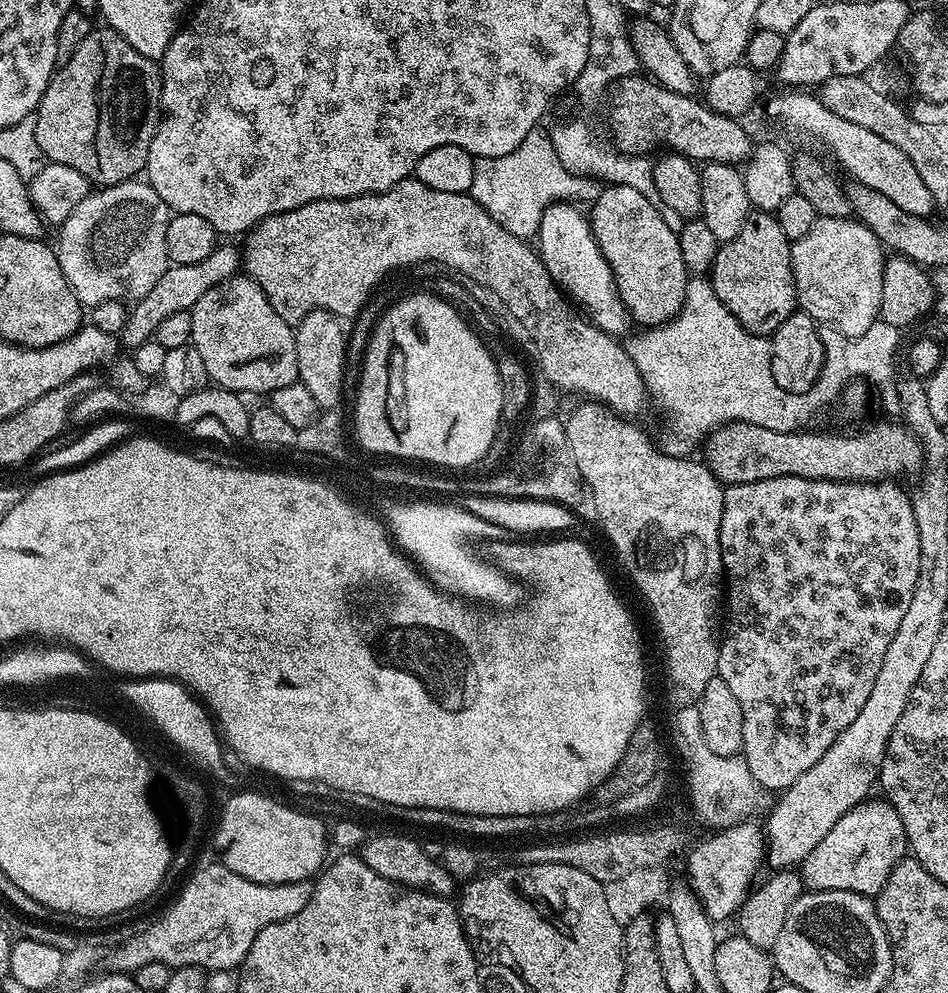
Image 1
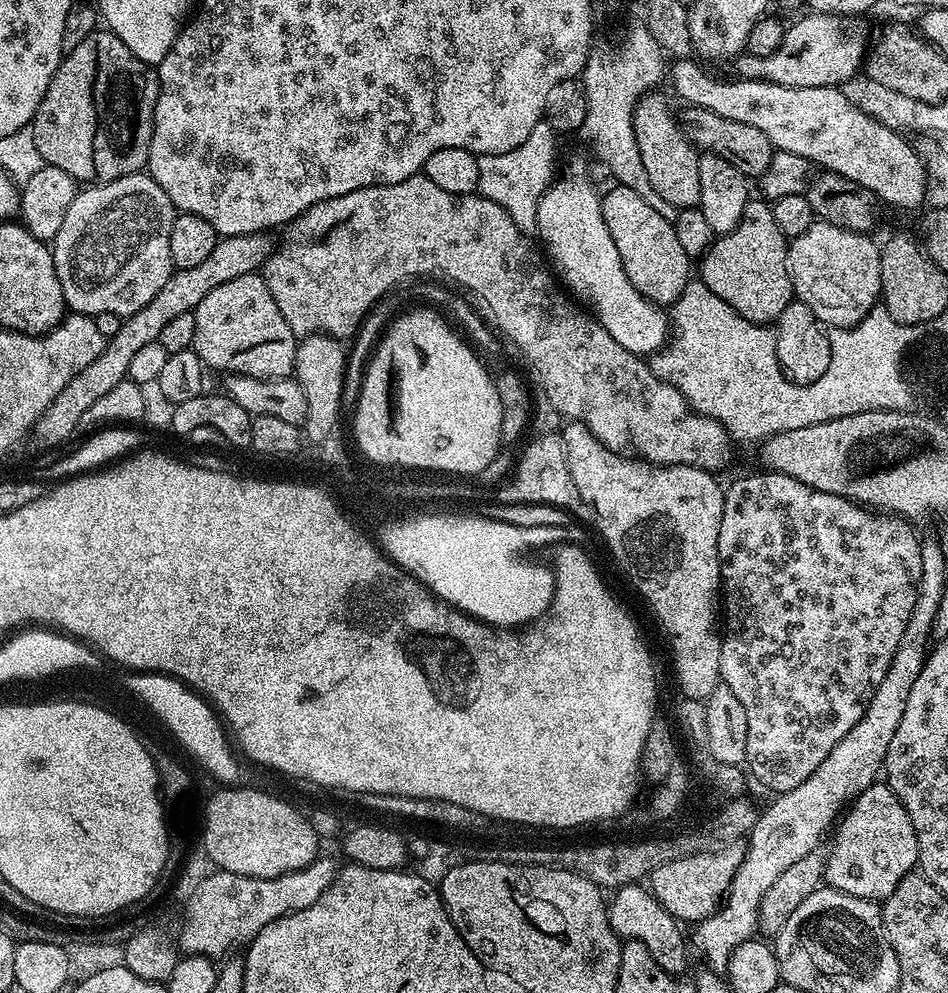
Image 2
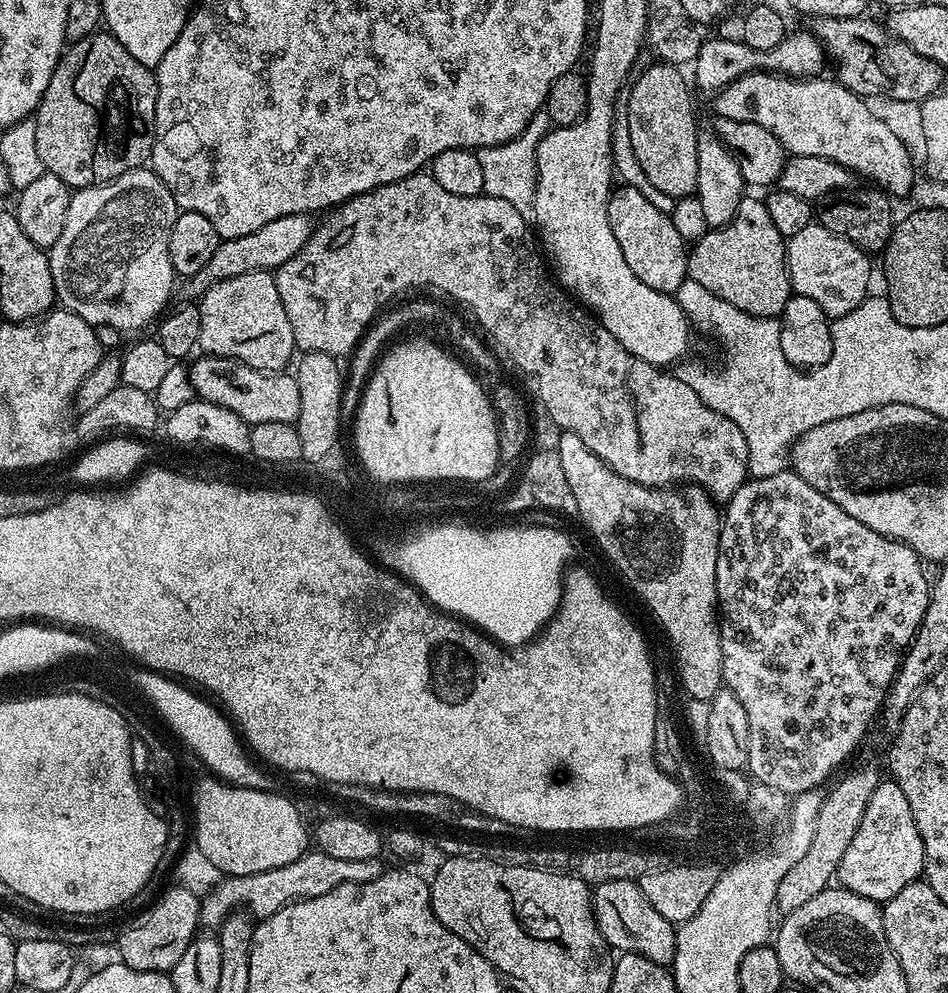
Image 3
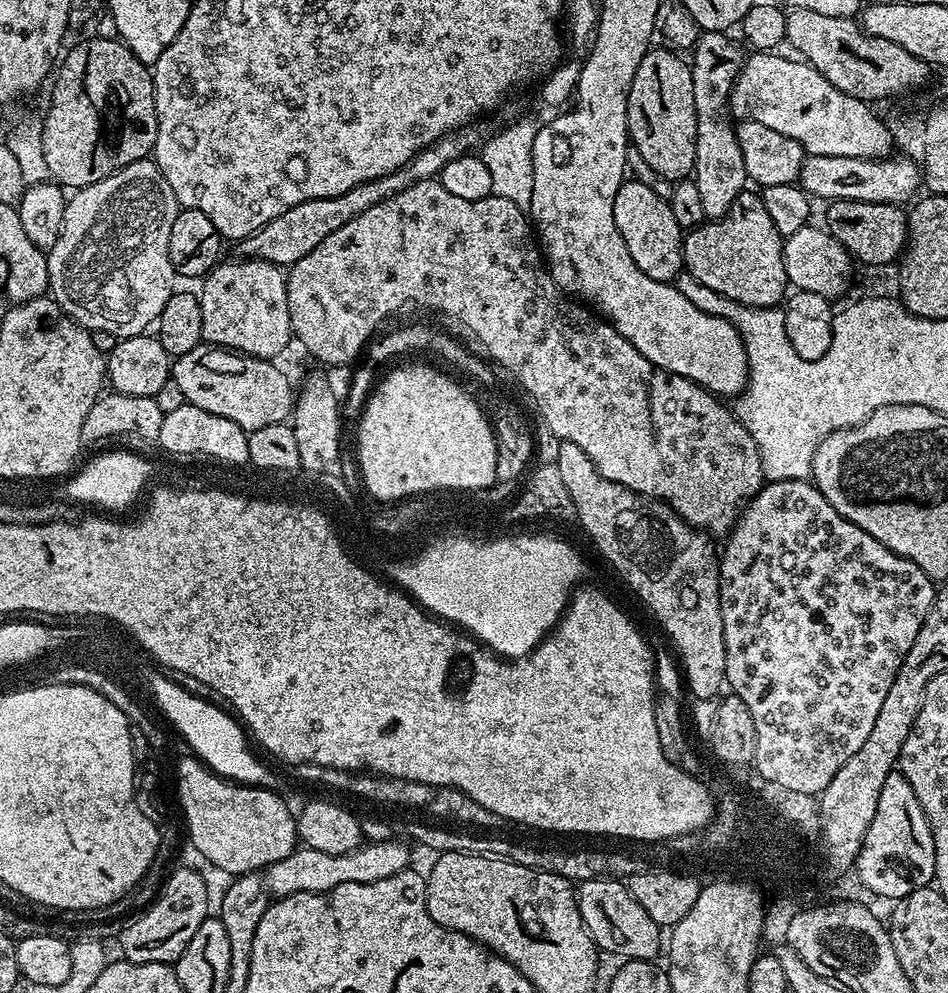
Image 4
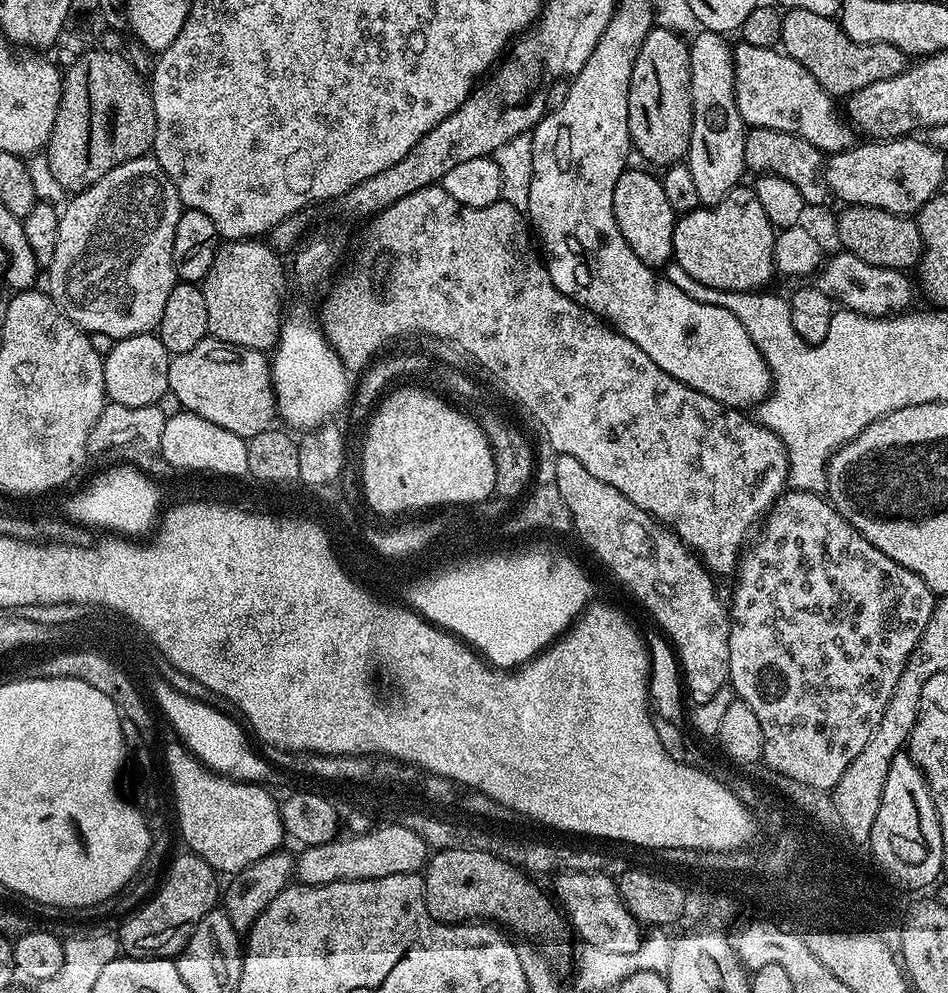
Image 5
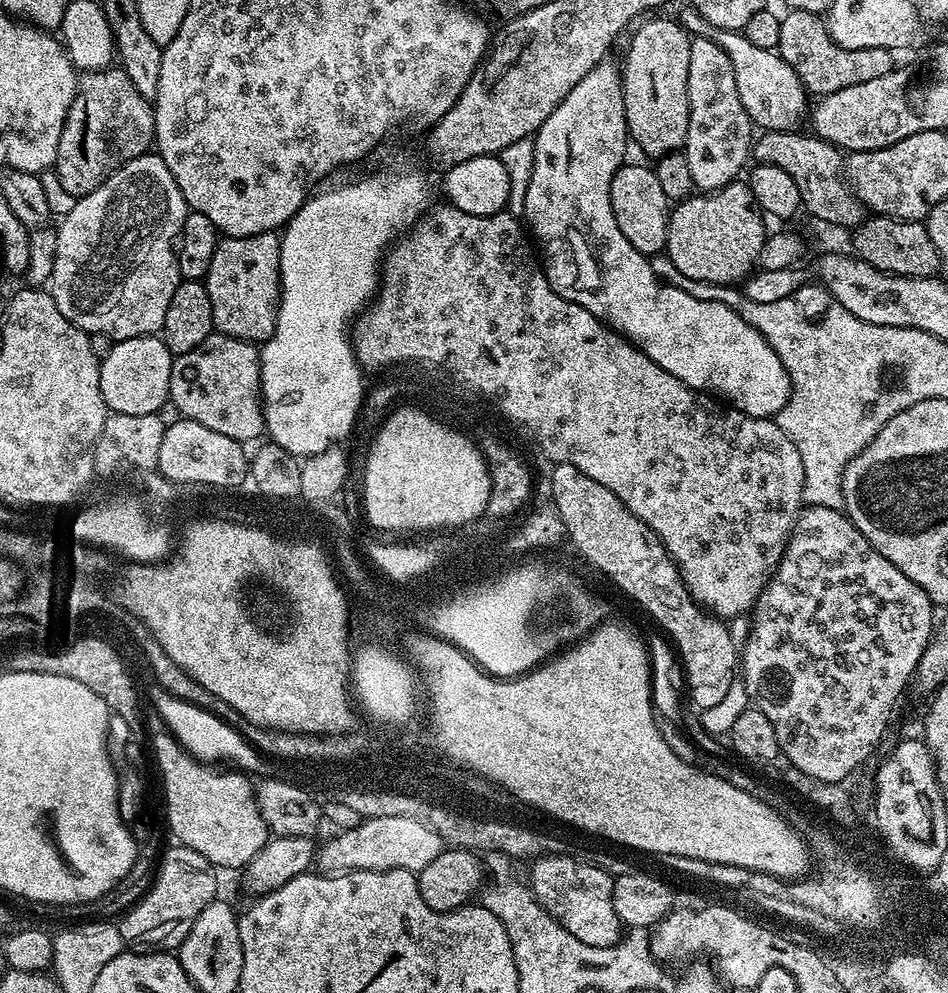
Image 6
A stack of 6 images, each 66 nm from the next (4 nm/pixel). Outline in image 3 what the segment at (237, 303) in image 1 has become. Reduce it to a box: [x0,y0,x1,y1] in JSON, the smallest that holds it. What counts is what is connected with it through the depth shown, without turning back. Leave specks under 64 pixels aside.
[198,272,297,372]

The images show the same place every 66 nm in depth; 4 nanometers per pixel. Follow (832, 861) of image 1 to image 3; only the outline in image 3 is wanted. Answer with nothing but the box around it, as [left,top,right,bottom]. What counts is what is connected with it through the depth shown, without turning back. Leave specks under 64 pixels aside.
[835,778,924,902]

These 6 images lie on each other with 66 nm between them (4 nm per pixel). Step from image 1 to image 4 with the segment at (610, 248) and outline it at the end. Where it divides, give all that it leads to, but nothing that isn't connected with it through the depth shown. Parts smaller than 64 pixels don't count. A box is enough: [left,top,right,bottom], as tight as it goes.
[614,179,684,282]

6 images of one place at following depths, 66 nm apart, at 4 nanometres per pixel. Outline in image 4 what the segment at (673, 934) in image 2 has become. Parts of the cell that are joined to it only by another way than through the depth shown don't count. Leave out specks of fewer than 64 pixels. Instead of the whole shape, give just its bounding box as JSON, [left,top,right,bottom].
[576,879,662,961]

